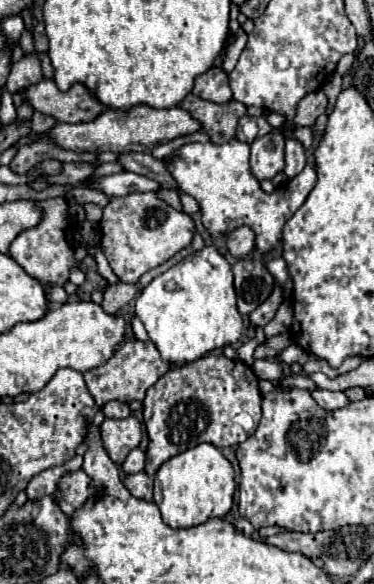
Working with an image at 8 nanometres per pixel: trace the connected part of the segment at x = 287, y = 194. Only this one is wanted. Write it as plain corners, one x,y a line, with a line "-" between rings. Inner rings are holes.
238,140
226,144
184,144
172,152
166,168
172,178
178,182
178,188
194,196
202,208
202,224
216,238
224,232
232,232
238,226
250,226
256,234
256,246
260,252
268,252
278,246
282,238
282,228
290,216
304,204
310,190
316,182
316,172
312,166
306,166
292,182
282,188
276,188
272,194
262,192
260,182
252,176
250,164
250,146

